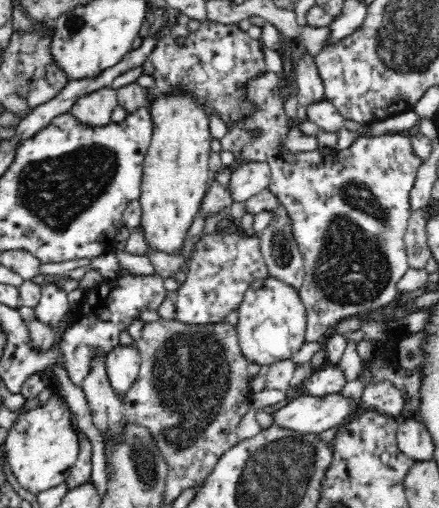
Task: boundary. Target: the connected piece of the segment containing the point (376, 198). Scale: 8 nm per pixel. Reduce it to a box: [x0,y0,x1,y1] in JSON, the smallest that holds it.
[220,71,423,341]

